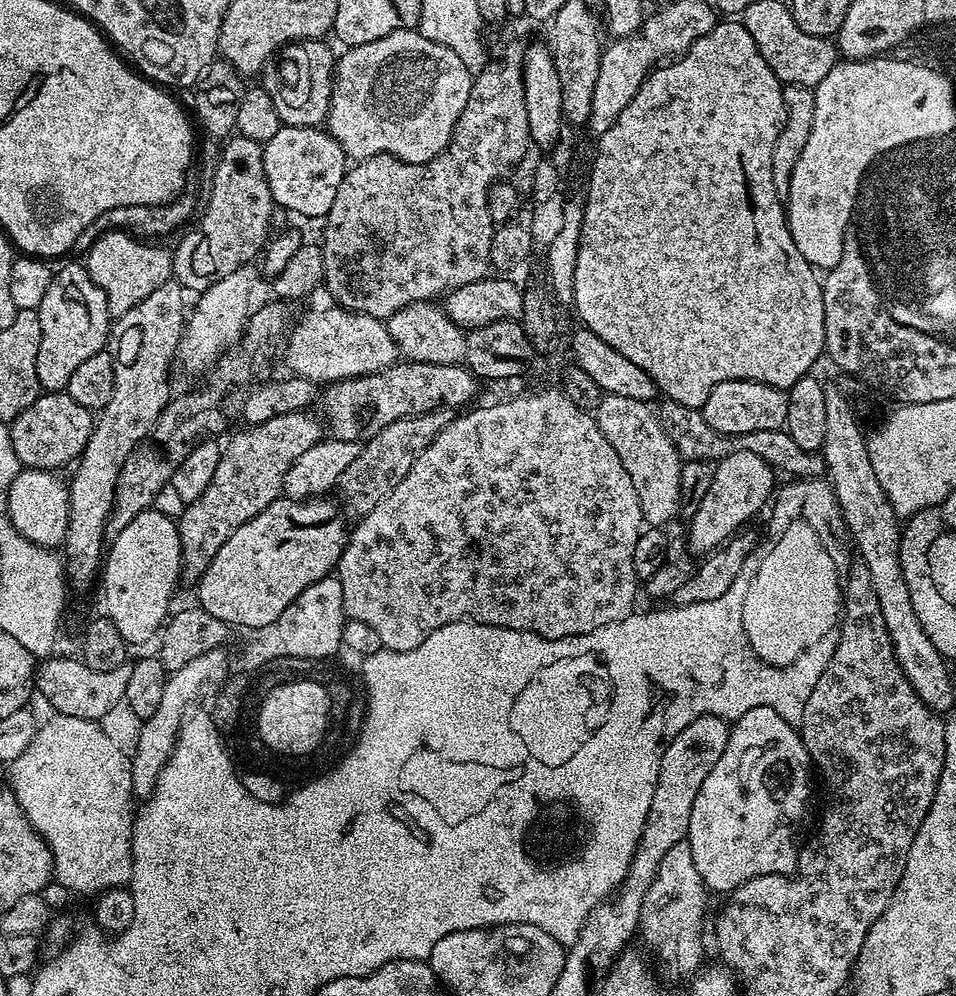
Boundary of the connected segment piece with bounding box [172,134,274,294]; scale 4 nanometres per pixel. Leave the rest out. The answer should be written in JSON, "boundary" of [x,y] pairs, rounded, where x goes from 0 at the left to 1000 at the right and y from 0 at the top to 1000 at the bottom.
{"boundary":[[[250,135],[235,145],[238,146],[234,149],[234,158],[222,173],[218,206],[213,214],[212,209],[208,214],[205,230],[194,232],[187,238],[188,246],[180,253],[183,284],[201,295],[214,293],[224,283],[232,283],[236,275],[245,275],[245,271],[263,266],[264,260],[275,254],[282,241],[280,228],[285,225],[287,191],[276,178],[276,150],[269,141]]]}

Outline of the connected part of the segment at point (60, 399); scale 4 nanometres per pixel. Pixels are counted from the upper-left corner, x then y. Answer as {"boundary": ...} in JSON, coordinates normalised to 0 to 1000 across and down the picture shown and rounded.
{"boundary":[[[70,393],[46,394],[10,423],[10,444],[15,444],[15,456],[19,456],[19,464],[26,471],[60,472],[83,463],[97,429],[97,415],[90,408],[82,408]]]}

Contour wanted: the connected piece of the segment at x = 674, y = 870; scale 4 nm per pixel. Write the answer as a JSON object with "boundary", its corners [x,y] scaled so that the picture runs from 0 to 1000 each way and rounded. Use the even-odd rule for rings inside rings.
{"boundary":[[[717,843],[694,859],[688,878],[680,894],[676,894],[667,933],[668,943],[674,943],[675,950],[690,960],[691,966],[707,980],[724,982],[737,967],[736,944],[732,941],[736,932],[736,899],[738,893],[730,878],[730,869],[726,869],[726,857]]]}

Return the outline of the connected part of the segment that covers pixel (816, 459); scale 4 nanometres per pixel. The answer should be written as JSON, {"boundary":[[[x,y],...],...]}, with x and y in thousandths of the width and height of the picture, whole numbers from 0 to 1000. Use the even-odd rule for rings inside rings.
{"boundary":[[[700,405],[698,409],[694,421],[701,427],[703,446],[709,452],[712,463],[740,462],[750,464],[772,453],[783,453],[786,456],[795,458],[813,475],[825,474],[828,477],[825,479],[828,480],[858,480],[863,477],[864,471],[861,457],[858,454],[839,452],[839,448],[835,448],[835,444],[831,444],[831,440],[826,440],[823,432],[814,430],[810,432],[789,432],[785,436],[760,438],[754,434],[749,434],[738,424],[733,411],[719,410],[705,405]],[[701,425],[703,425],[703,428]]]}

